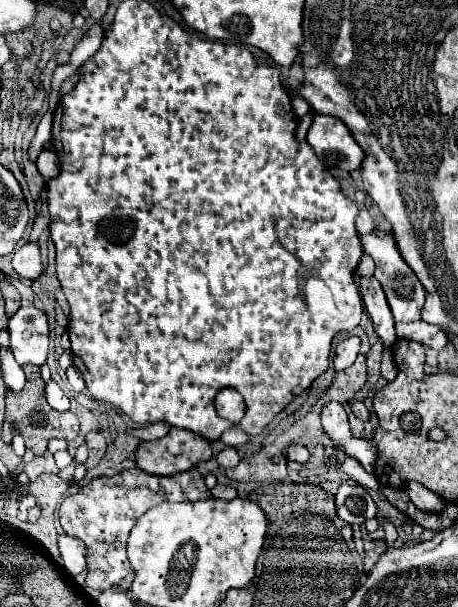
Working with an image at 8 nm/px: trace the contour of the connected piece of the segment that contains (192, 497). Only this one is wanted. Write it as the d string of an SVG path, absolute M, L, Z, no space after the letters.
M138 467L116 473L114 477L96 477L78 493L64 499L60 505L60 525L68 535L82 539L88 547L88 577L86 583L92 589L108 589L110 585L128 587L134 577L134 569L128 567L126 543L130 529L150 507L156 507L164 501L200 501L212 497L210 489L204 483L204 477L198 469L176 473L170 477L158 477L144 473Z

